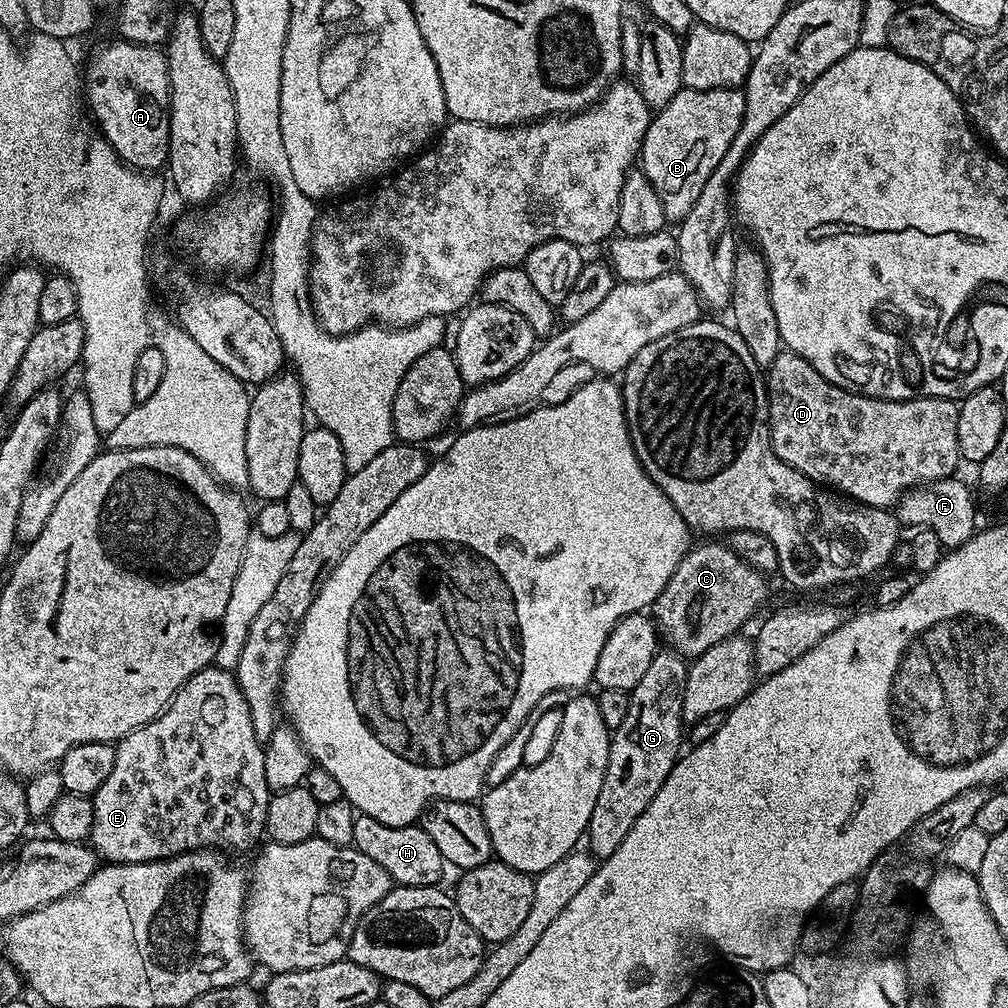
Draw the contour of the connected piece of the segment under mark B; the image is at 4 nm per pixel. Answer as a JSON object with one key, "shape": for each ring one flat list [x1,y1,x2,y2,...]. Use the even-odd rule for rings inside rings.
{"shape":[[681,88,664,108,653,115,650,126,644,135,638,157,639,167,646,174,650,186,654,186,654,194,662,201,665,221,679,222,690,214,694,202,698,202,698,194,702,194,702,186,714,174,718,162,722,162,722,154,730,150,730,142,734,142,734,134,738,134,738,126,742,126,744,113,744,93,740,88,715,88,714,90,694,90]]}

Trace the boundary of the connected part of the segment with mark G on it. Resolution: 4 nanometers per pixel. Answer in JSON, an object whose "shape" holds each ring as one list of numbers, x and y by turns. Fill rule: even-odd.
{"shape":[[660,650,654,662,650,662,650,670,646,670,642,682,631,690,632,701,626,722,612,733,606,778,602,778,602,790,598,790,598,802,594,802,594,814,590,814,586,833,587,851,597,861,605,860,626,842,626,834,630,834,634,822,642,818,642,810,650,806,654,794,658,794,662,782,666,782,670,770,682,755,680,735,686,727,682,698,687,677,685,657,671,650]]}

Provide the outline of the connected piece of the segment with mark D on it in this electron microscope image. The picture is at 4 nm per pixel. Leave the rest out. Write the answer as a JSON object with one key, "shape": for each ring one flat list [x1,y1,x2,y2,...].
{"shape":[[781,350,774,358,772,365,766,369,766,383,768,386,768,433,774,454,778,454,782,462,794,466,794,470,798,470,818,486,835,490,860,504,891,509,909,488,915,488,917,484,928,484,931,480,944,480,957,471,956,467,961,467,962,461,958,450,958,404,955,399,942,396,918,396,915,400,879,400,857,392,847,392,842,390,842,386,834,386,834,382,826,382,826,378,822,378,822,374,818,374,818,370,814,370,814,366,806,362,806,358,787,350]]}

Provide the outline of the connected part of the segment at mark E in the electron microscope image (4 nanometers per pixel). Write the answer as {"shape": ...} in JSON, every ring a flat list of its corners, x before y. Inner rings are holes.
{"shape":[[209,666,203,668,198,674,194,674,177,690,176,697,159,716,153,718,146,726,122,737,115,745,115,749,114,770,110,770,106,782,102,782,102,786,98,786,98,790,90,797,94,810,90,847,101,861,109,864,141,864,155,860,168,860,172,856,183,852,193,852,199,848,215,848,233,854,232,852,244,852,247,848,255,849,261,843,266,832,266,810,270,799,266,786,264,744,254,734,250,706,246,706,246,698,238,686,235,675,229,669]]}

